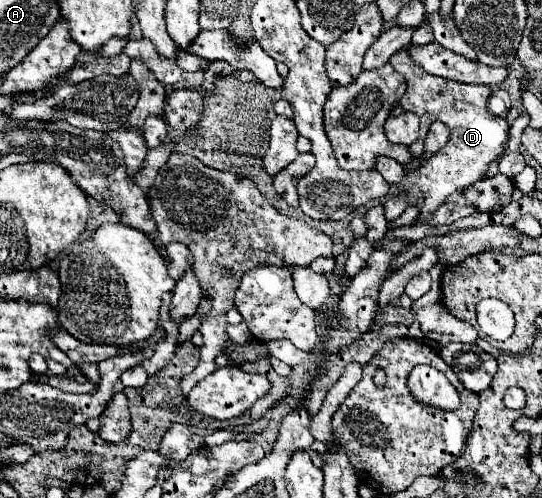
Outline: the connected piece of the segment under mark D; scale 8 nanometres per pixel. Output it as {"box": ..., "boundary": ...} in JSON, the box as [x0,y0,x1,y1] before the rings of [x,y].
{"box":[390,49,510,223],"boundary":[[[400,49],[390,57],[390,65],[406,77],[406,93],[400,99],[400,105],[418,115],[420,119],[420,135],[410,145],[410,153],[414,157],[420,157],[424,153],[424,137],[428,133],[430,123],[442,121],[450,127],[450,141],[434,153],[432,157],[424,159],[418,175],[420,175],[420,191],[424,197],[422,211],[416,219],[416,223],[426,223],[426,217],[432,215],[452,193],[468,189],[472,183],[480,181],[486,177],[486,169],[490,169],[490,163],[496,161],[504,153],[504,145],[508,141],[508,129],[510,123],[504,117],[490,115],[486,111],[486,101],[490,97],[490,87],[488,85],[468,85],[468,83],[458,83],[450,81],[444,77],[434,77],[426,73],[422,67],[418,67],[410,55],[408,49]]]}

